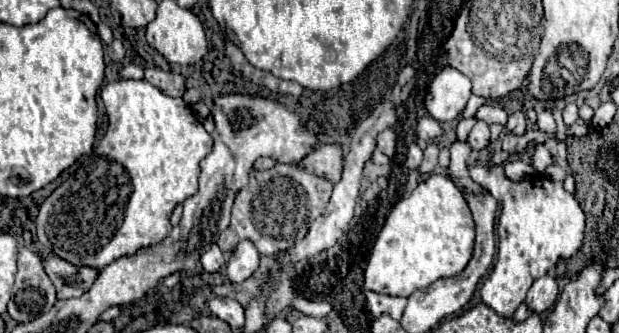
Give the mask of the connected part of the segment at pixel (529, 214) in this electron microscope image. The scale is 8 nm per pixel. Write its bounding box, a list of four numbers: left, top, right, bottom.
[468,165,584,317]

